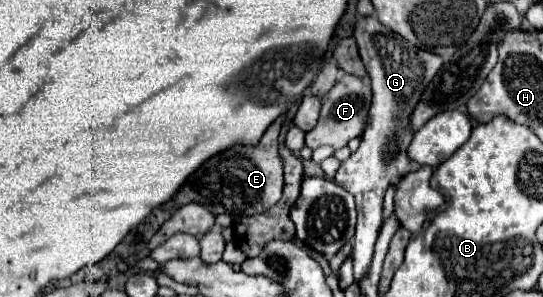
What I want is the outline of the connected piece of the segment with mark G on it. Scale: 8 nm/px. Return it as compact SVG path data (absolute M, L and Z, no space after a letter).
M360 17L354 25L354 39L358 43L362 61L372 81L372 107L368 113L368 125L362 133L360 147L340 165L334 181L344 187L356 199L356 235L354 235L354 277L356 281L368 273L374 243L382 227L382 199L394 177L404 177L416 171L420 165L406 157L406 149L414 131L410 129L410 115L424 93L424 87L440 71L442 57L424 51L410 41L402 39L376 17Z

